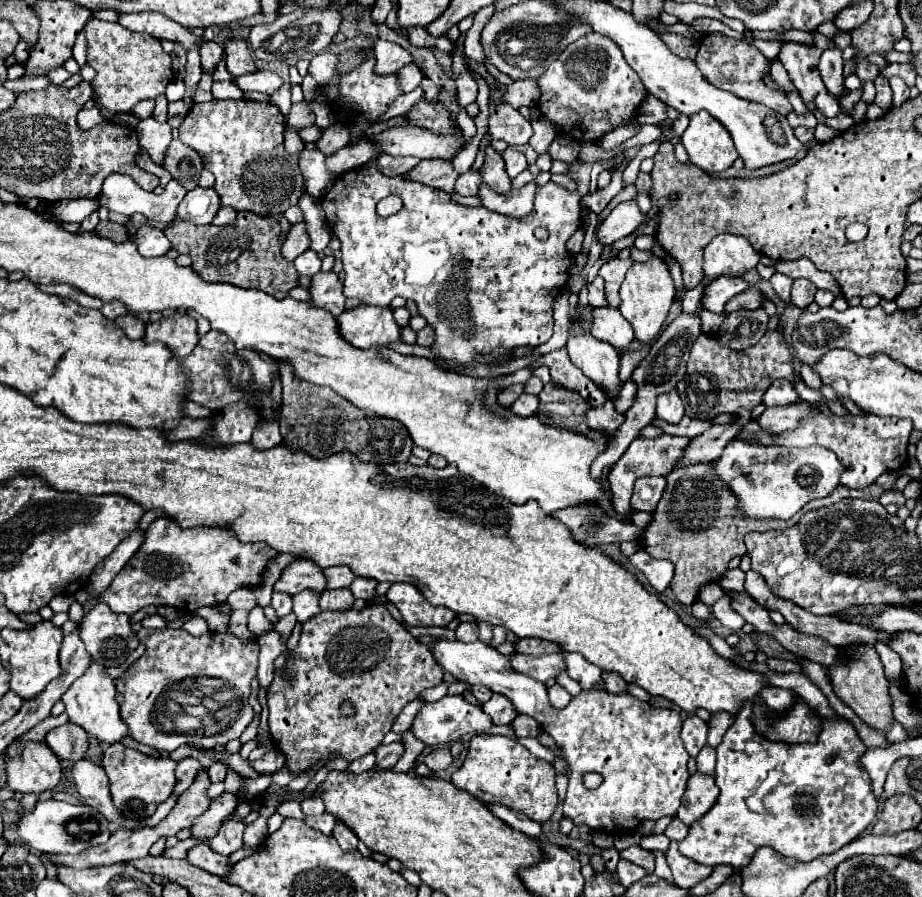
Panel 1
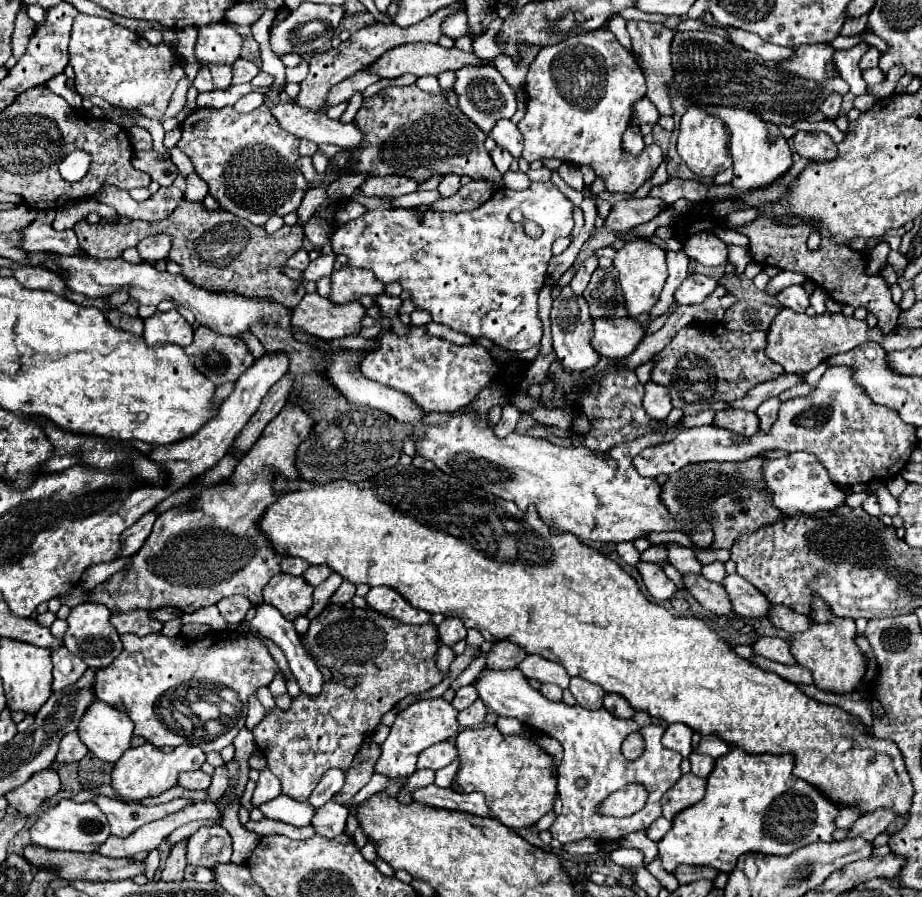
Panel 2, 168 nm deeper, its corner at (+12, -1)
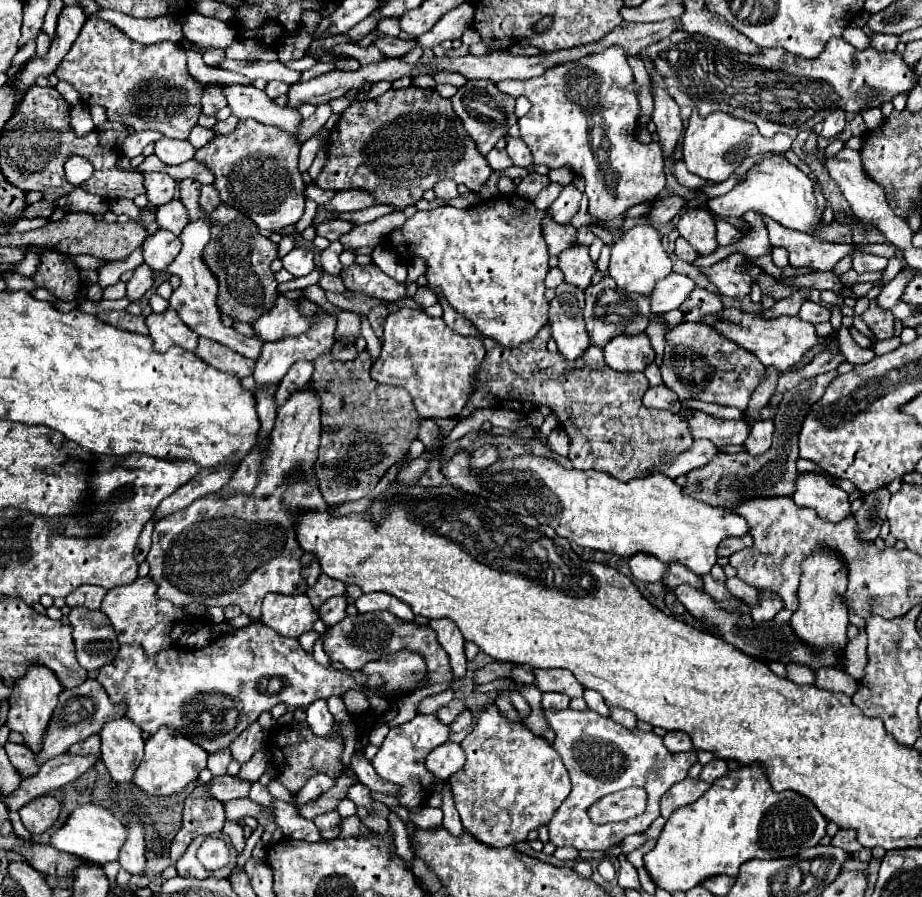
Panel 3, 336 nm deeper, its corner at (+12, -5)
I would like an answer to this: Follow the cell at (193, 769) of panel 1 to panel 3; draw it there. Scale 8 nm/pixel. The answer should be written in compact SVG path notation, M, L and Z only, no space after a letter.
M229 775L213 777L213 779L207 783L209 791L211 791L213 795L217 795L219 801L231 801L231 799L247 797L251 785L253 785L253 783L243 781L243 779L239 779L239 777L229 777Z

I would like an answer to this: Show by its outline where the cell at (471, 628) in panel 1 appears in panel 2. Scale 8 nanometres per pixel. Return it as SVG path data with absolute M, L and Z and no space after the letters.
M447 617L447 619L437 627L437 631L439 631L441 641L443 641L445 645L449 645L449 647L451 647L453 643L465 639L465 635L467 635L467 629L465 629L465 625L461 625L461 619L455 619L455 617Z

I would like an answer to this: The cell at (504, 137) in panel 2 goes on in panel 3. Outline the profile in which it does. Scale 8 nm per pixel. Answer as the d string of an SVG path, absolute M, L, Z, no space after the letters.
M507 137L507 153L513 159L513 165L517 167L529 167L533 161L529 147L521 139L515 139L515 137Z

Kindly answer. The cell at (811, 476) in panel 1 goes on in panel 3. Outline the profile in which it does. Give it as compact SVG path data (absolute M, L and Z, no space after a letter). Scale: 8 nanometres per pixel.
M799 473L795 485L793 501L799 507L811 507L831 523L839 523L851 515L849 495L841 487L827 483L821 475Z

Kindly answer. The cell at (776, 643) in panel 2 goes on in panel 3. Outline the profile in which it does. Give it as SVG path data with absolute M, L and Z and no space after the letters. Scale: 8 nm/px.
M787 665L787 679L791 679L791 681L795 681L795 683L809 683L809 685L813 685L815 683L815 673L811 671L811 669L805 669L805 667L801 667L801 665Z

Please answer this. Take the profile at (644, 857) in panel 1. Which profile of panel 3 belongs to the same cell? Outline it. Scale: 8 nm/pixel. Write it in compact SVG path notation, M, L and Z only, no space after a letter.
M645 841L641 847L637 847L635 851L631 851L631 853L627 855L627 861L629 861L635 869L643 867L643 857L645 857L645 853L647 853L647 851L651 851L651 849L653 849L653 845L655 845L655 841Z

